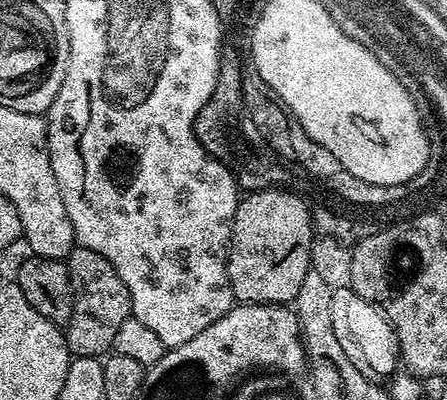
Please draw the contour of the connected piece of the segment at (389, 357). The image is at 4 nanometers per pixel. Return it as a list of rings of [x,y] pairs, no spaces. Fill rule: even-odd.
[[[349,287],[332,288],[331,298],[333,299],[333,331],[349,363],[365,375],[365,379],[378,381],[380,383],[390,382],[397,372],[397,366],[401,361],[399,352],[399,341],[395,338],[395,329],[386,313],[378,305],[369,303],[369,299],[361,299]]]

